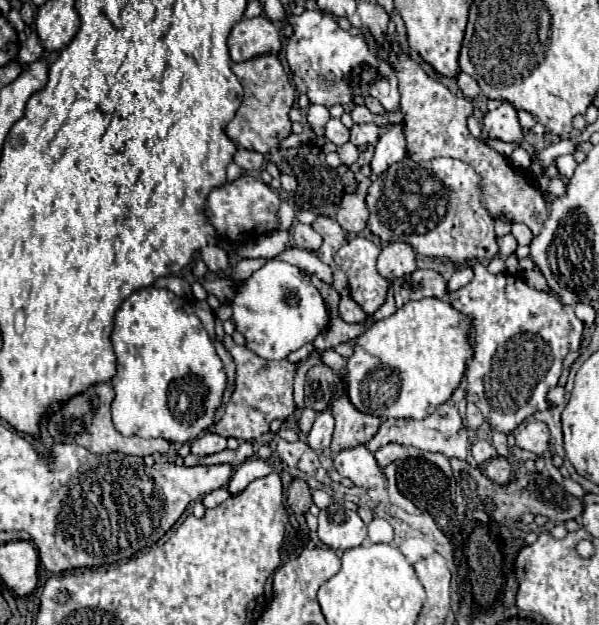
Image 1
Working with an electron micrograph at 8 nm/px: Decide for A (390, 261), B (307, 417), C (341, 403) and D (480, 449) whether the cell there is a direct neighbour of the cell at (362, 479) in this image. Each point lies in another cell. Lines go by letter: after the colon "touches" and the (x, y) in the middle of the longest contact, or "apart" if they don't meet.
A: apart
B: apart
C: touches (350, 447)
D: apart

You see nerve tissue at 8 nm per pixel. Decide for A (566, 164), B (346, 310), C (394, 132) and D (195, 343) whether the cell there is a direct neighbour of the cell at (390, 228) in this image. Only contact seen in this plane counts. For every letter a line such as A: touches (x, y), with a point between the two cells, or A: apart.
A: apart
B: apart
C: touches (390, 165)
D: apart

